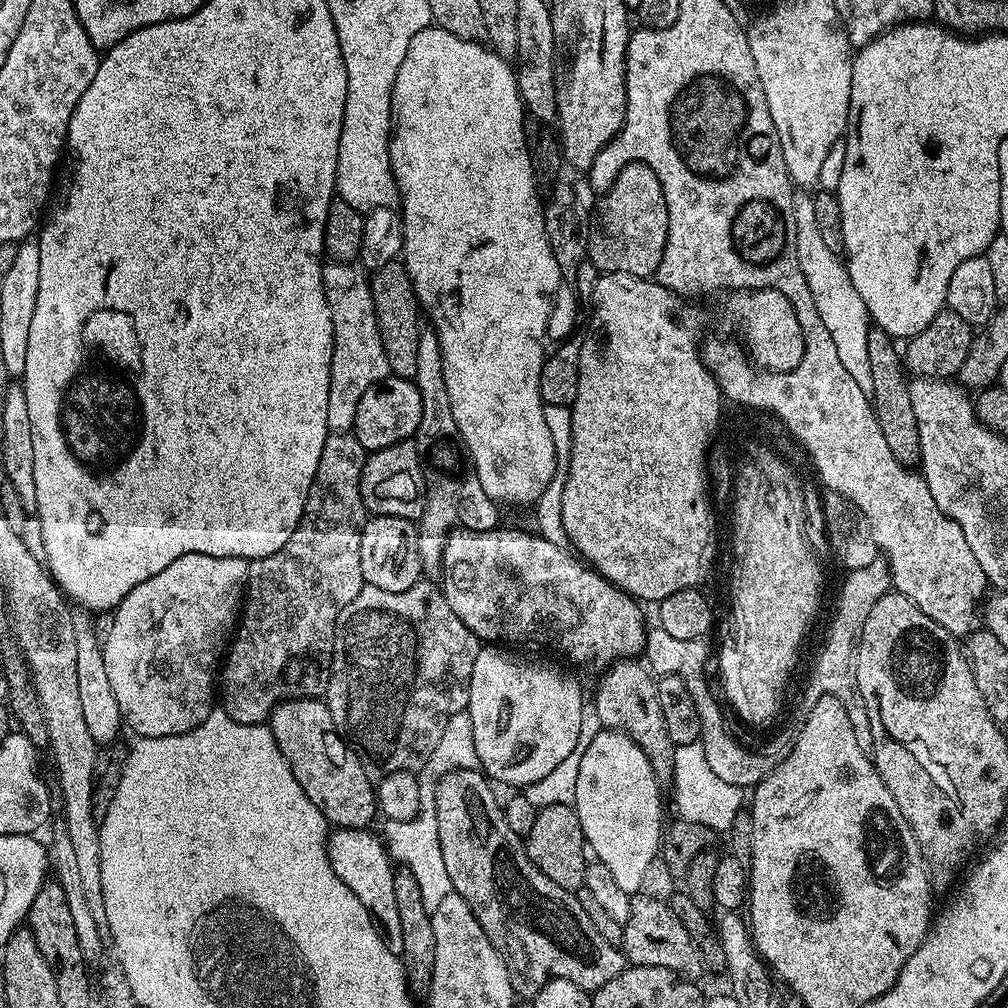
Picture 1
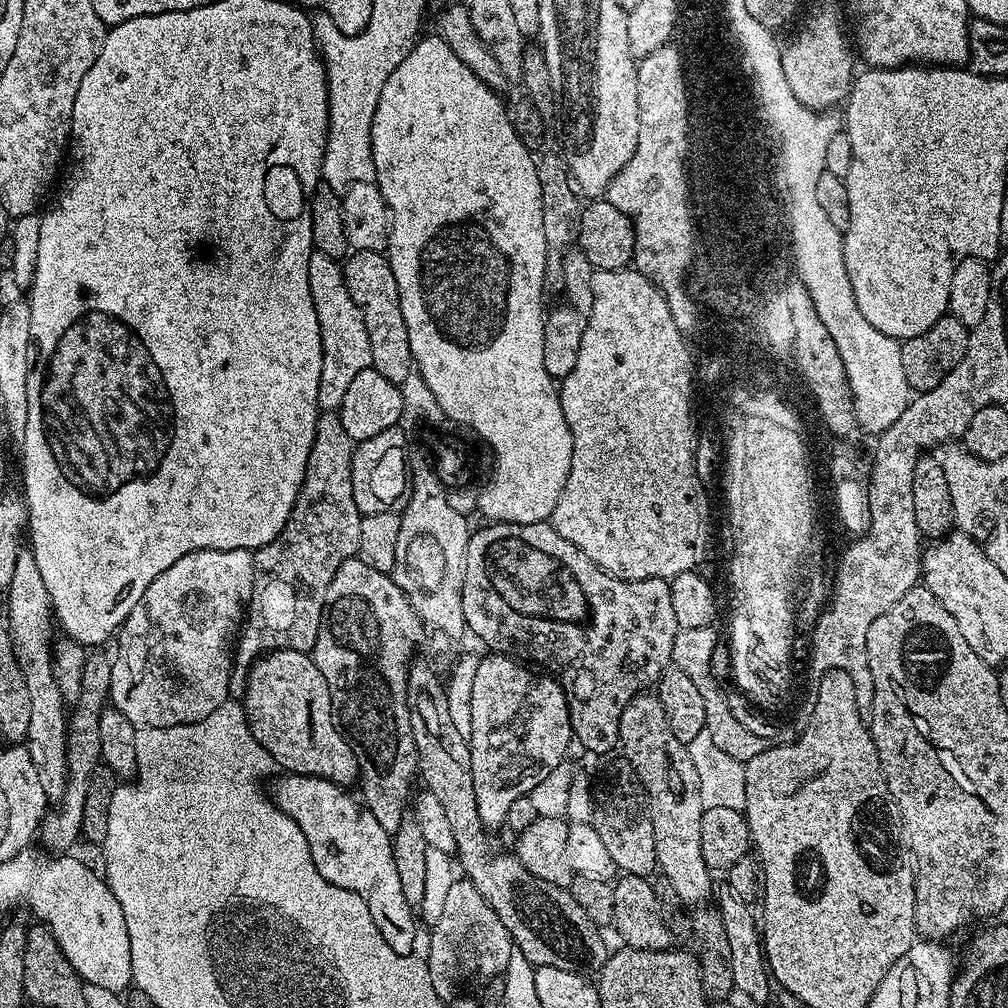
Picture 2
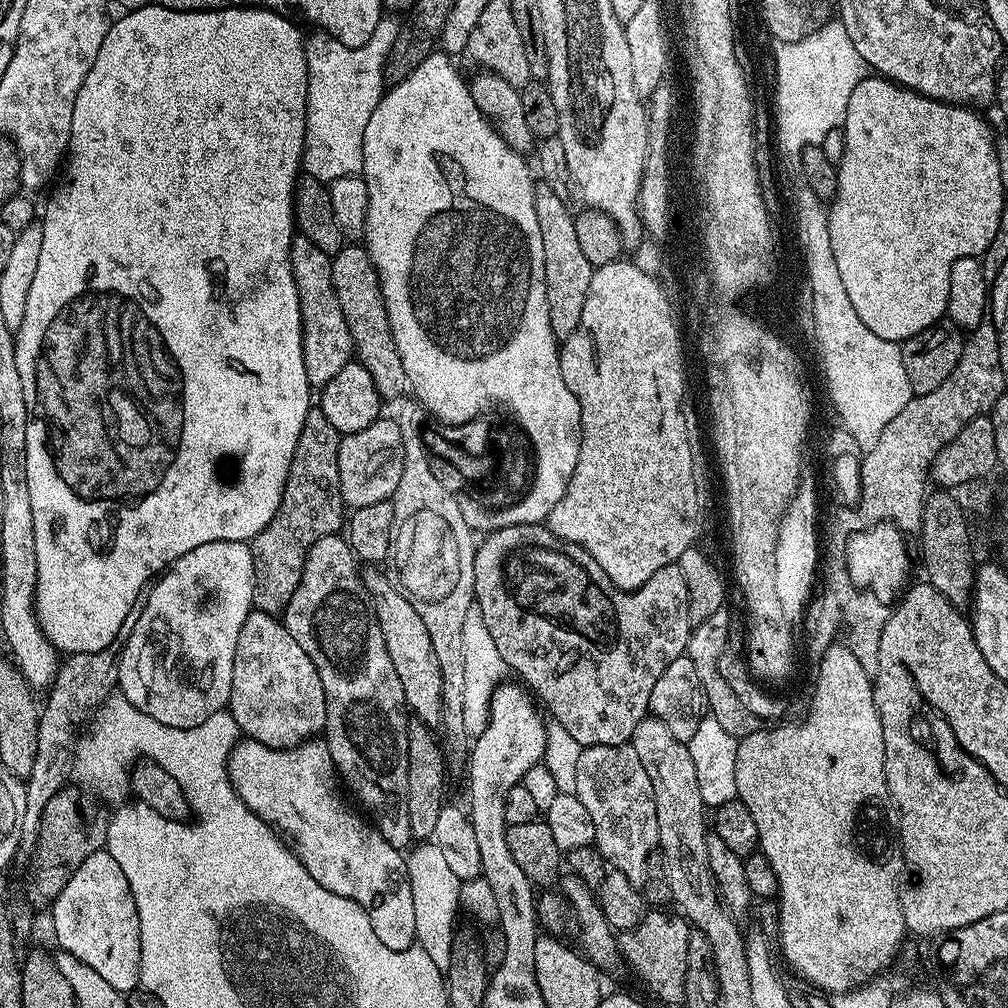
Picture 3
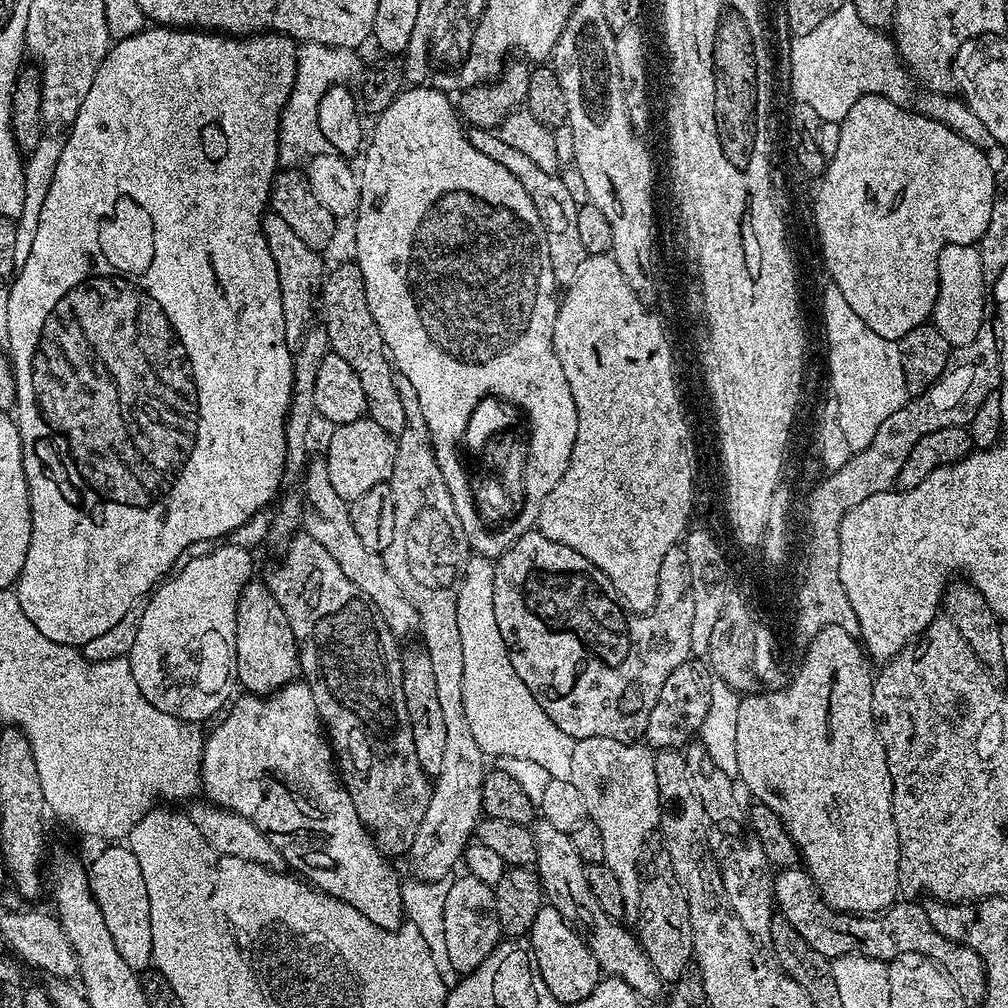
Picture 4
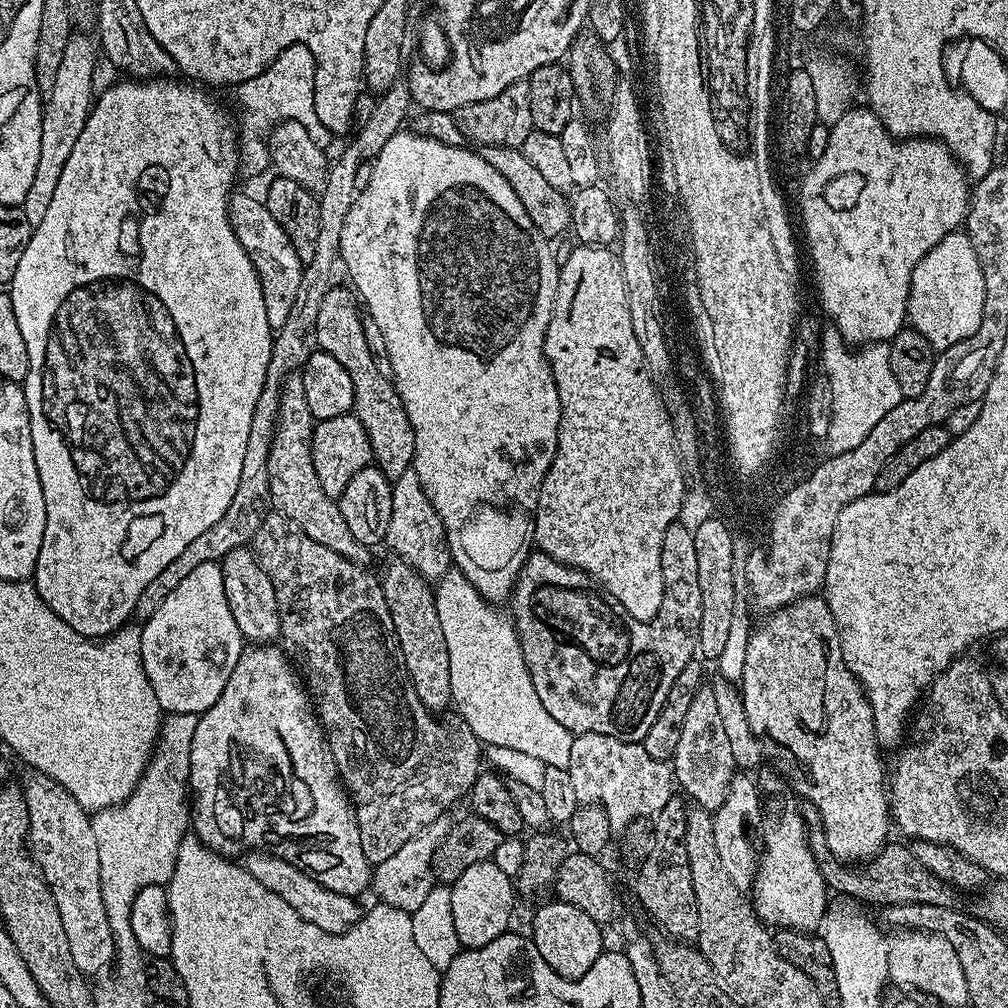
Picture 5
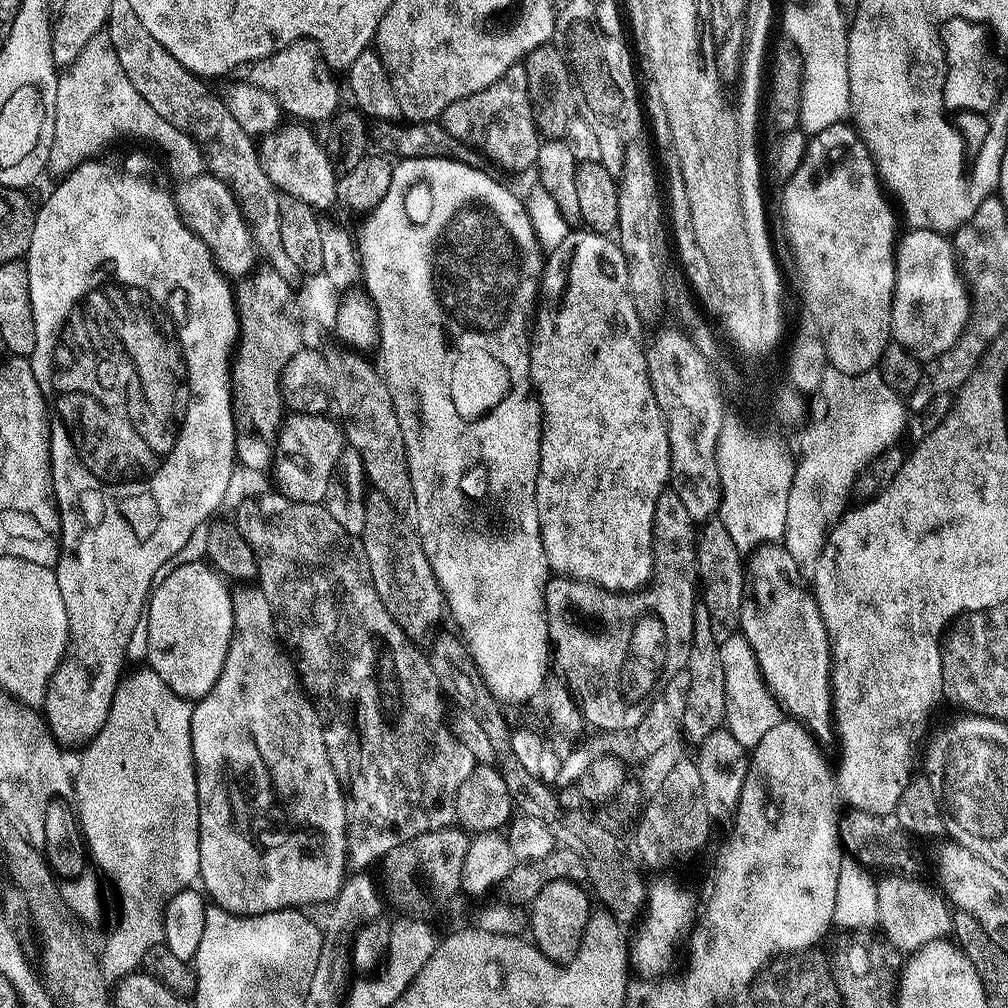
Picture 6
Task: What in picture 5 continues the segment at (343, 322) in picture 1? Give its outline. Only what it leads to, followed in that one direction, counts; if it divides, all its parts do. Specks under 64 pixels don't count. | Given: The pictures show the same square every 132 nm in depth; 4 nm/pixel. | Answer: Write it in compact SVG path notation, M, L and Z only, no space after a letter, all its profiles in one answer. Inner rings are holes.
M237 191L228 201L228 217L232 223L238 242L250 254L250 262L254 262L256 273L260 276L262 290L266 298L266 322L270 322L273 333L280 332L286 326L286 318L290 318L290 310L294 306L294 298L298 298L298 286L306 278L306 265L298 258L298 250L294 250L294 242L286 238L286 230L274 222L274 214L265 206L263 199L247 196Z

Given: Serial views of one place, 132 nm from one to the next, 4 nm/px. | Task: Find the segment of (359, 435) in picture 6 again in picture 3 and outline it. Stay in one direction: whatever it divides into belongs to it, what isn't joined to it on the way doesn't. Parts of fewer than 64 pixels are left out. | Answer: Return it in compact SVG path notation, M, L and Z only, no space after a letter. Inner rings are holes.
M345 246L335 253L332 256L332 281L334 294L338 294L338 306L342 306L346 326L350 326L355 359L370 370L370 378L374 378L374 386L378 386L381 398L385 401L398 399L403 392L409 391L408 379L406 369L402 367L402 358L398 358L398 350L394 346L394 334L390 330L380 279L374 262L368 257L368 249Z

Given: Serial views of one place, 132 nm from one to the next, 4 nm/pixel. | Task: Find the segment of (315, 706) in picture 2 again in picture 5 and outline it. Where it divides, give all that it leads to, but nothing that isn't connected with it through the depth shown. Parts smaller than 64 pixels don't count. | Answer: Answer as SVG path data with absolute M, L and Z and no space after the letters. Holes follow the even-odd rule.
M248 546L230 550L230 554L219 561L219 566L224 575L222 586L226 590L226 602L230 602L230 614L234 614L234 622L238 622L245 641L256 646L271 645L280 634L278 598L274 594L274 582L270 582L266 570L262 570L255 551Z

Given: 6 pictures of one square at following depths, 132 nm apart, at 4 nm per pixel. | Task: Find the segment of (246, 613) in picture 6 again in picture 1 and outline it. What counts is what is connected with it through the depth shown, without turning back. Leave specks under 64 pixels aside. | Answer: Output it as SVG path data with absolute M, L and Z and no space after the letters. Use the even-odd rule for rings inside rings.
M336 828L328 838L328 861L334 874L338 874L338 878L342 878L342 882L354 890L358 902L366 906L388 949L400 957L402 922L398 919L398 906L394 902L396 872L383 839L377 833L375 836L368 828Z

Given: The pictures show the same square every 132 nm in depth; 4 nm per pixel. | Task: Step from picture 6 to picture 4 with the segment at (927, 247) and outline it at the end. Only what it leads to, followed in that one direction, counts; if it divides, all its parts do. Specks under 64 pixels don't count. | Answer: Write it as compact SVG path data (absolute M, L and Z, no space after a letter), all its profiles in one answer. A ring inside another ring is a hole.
M951 244L938 258L938 298L932 311L931 323L946 338L953 349L966 346L978 338L978 330L986 322L984 316L984 287L980 249L976 244Z

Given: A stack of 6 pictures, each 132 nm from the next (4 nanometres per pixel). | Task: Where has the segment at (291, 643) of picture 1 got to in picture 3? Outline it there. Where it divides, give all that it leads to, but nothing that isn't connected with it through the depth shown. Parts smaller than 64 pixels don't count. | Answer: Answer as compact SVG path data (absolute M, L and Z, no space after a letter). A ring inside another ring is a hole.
M320 407L308 409L306 422L302 422L302 434L298 434L298 446L294 446L282 502L274 518L270 518L267 526L250 542L256 571L254 604L259 611L276 614L283 610L298 590L308 551L320 538L335 536L345 527L346 505L338 478L341 435Z

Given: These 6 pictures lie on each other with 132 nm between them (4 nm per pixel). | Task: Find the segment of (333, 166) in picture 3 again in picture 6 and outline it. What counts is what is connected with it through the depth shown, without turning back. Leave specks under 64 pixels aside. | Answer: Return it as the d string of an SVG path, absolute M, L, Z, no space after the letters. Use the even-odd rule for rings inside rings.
M295 40L293 44L278 50L273 56L256 61L251 65L250 72L252 72L251 83L257 84L262 90L270 90L270 94L274 94L274 98L280 103L281 109L287 115L289 112L292 115L289 117L297 121L328 122L341 107L340 90L332 81L333 73L325 64L324 57L320 55L320 49L310 40Z

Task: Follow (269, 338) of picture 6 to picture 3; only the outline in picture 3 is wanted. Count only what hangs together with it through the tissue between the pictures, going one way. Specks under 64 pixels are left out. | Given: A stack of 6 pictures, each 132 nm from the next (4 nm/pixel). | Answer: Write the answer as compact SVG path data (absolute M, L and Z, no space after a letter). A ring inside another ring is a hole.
M376 566L365 567L362 579L364 588L372 598L372 609L376 611L378 626L382 630L382 642L386 642L386 654L390 654L390 662L394 662L398 682L402 682L404 703L407 711L419 723L433 730L439 729L443 718L442 673L433 643L430 642L429 631L414 606L402 598L400 589L380 571Z

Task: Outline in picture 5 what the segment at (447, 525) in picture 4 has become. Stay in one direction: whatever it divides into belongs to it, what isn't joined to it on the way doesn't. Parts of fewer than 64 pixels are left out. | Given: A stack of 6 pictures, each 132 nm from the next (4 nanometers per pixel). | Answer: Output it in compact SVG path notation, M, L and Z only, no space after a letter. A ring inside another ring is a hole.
M411 470L392 481L392 509L386 544L396 551L395 555L399 559L429 582L438 581L452 564L448 535L442 526L442 518L438 510L434 510L430 498L426 498L426 490L422 490L418 474ZM440 817L423 827L419 834L410 839L385 862L375 865L372 879L370 881L371 891L376 892L376 897L381 903L394 906L403 912L411 914L429 897L436 884L436 874L434 871L434 861L440 844L448 835L450 827L449 821L445 817Z

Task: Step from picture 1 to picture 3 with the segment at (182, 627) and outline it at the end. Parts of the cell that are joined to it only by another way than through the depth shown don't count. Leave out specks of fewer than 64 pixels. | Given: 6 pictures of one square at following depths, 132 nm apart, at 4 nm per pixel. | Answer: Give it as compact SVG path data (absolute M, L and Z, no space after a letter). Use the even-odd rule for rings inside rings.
M245 541L206 542L182 554L182 558L174 561L147 589L144 609L142 604L140 617L138 612L127 629L128 641L118 652L119 691L143 714L150 715L165 726L194 727L206 722L210 714L225 711L230 698L238 634L242 634L242 626L254 610L255 594L254 558L251 547Z

